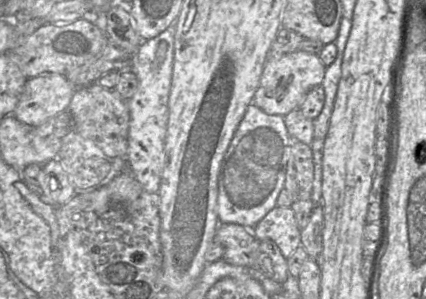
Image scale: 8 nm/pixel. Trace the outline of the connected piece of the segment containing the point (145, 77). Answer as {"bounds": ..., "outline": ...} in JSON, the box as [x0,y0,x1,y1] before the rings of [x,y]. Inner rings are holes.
{"bounds":[126,25,176,193],"outline":[[[170,25],[153,39],[142,43],[133,54],[131,71],[138,79],[138,88],[128,100],[130,112],[128,149],[126,159],[131,164],[133,176],[144,191],[158,193],[165,166],[165,139],[169,120],[169,98],[171,92],[174,64],[174,44],[176,25]],[[160,42],[168,44],[165,59],[162,63],[156,60],[156,50]]]}

